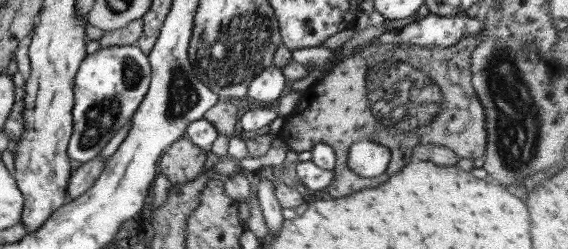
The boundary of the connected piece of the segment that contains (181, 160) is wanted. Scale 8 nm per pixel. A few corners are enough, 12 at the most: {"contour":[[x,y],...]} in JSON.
{"contour":[[182,137],[158,162],[173,183],[205,171],[207,150]]}

